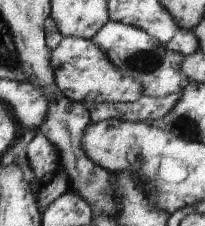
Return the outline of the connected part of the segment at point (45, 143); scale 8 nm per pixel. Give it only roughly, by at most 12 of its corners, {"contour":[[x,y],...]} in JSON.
{"contour":[[40,131],[27,146],[38,182],[60,170],[57,148]]}

